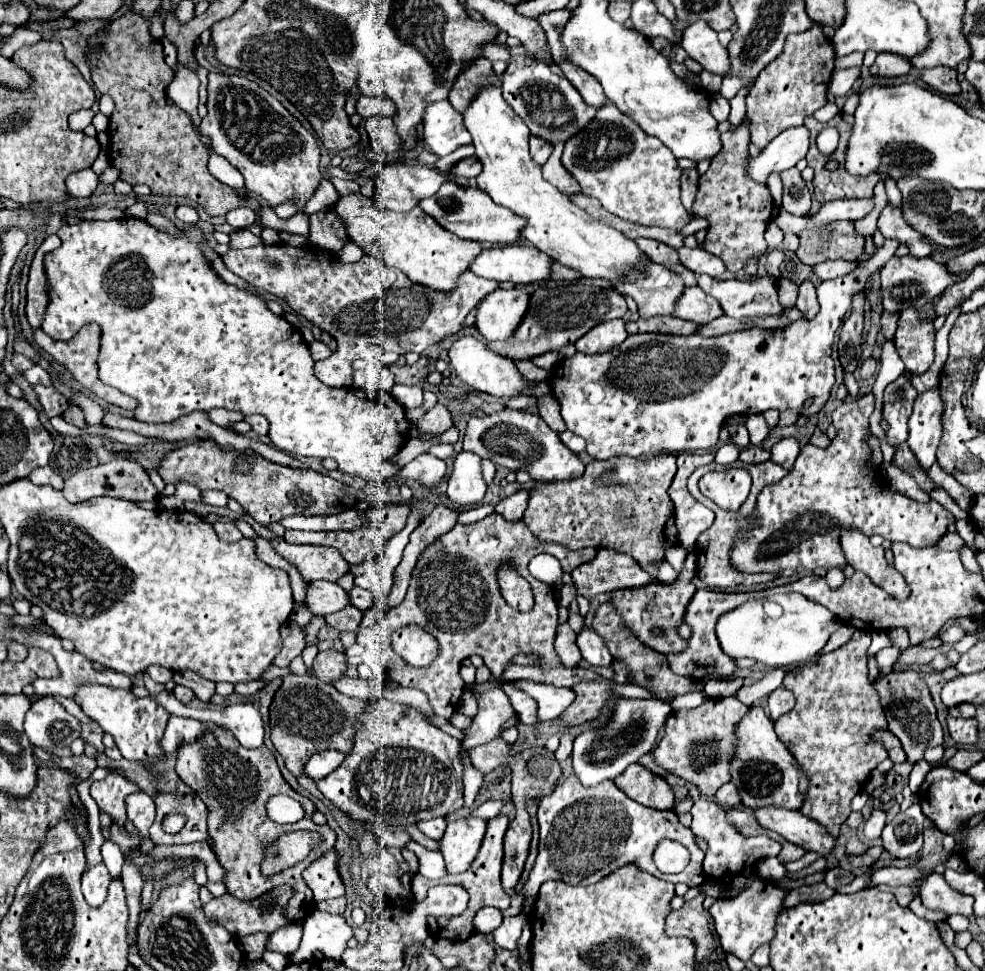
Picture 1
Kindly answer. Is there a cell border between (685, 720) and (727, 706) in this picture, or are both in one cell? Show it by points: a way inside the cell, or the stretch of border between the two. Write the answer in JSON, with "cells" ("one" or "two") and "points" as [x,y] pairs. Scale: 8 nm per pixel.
{"cells":"one","points":[[692,721],[725,729]]}

